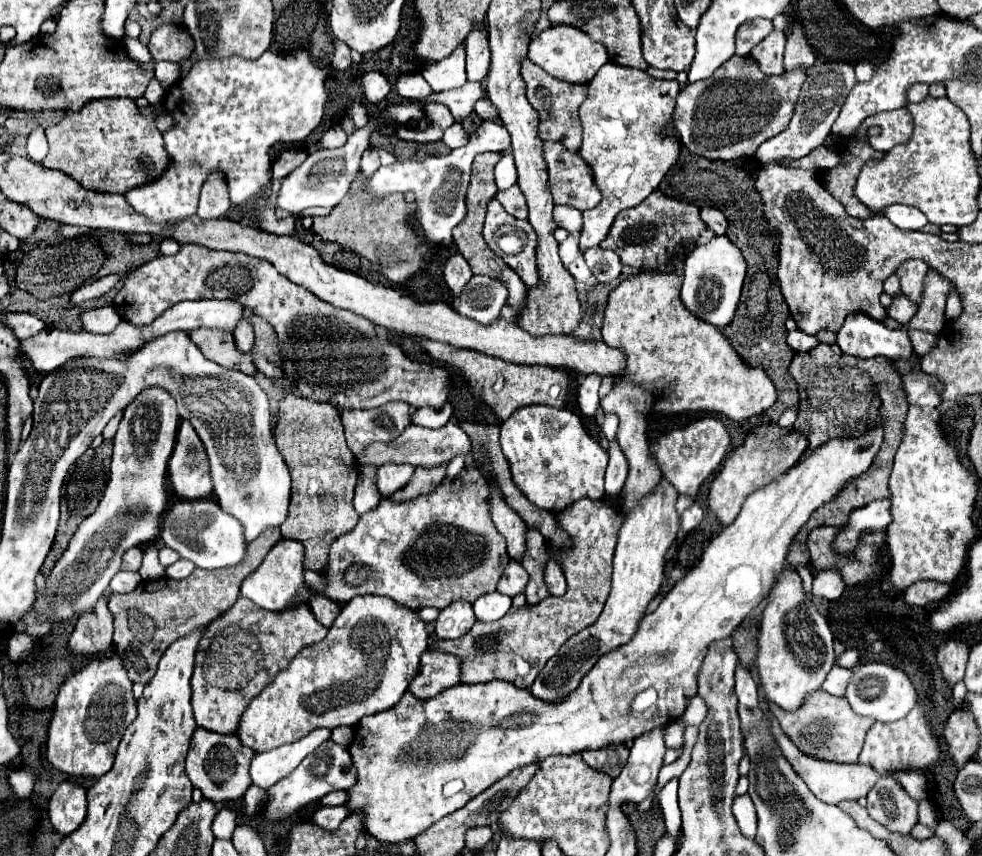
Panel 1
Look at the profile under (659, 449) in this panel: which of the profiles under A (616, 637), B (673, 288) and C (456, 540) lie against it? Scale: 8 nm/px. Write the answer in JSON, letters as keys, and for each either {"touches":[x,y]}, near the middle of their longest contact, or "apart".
{"A":{"touches":[671,484]},"B":{"touches":[655,460]},"C":"apart"}

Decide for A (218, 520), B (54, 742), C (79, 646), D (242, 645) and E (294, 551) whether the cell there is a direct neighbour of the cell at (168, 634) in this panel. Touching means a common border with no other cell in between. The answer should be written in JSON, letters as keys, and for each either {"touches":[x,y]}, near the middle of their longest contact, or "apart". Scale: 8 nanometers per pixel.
{"A":{"touches":[225,566]},"B":{"touches":[124,666]},"C":{"touches":[112,620]},"D":{"touches":[223,612]},"E":{"touches":[257,566]}}

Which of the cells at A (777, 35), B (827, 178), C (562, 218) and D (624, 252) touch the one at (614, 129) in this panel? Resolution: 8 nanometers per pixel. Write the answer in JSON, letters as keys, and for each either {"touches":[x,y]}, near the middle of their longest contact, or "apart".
{"A":"apart","B":"apart","C":{"touches":[582,223]},"D":{"touches":[621,212]}}

